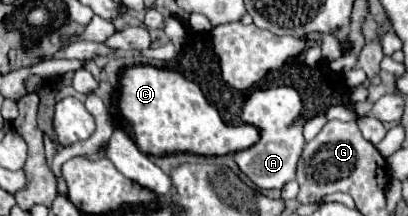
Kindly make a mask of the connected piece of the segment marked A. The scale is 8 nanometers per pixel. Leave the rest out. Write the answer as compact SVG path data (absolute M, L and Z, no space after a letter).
M279 86L273 89L253 91L241 107L241 119L249 125L259 127L260 139L250 148L234 154L234 160L255 185L261 189L281 189L285 183L295 179L297 161L305 147L303 127L295 122L301 116L303 101L293 87Z

